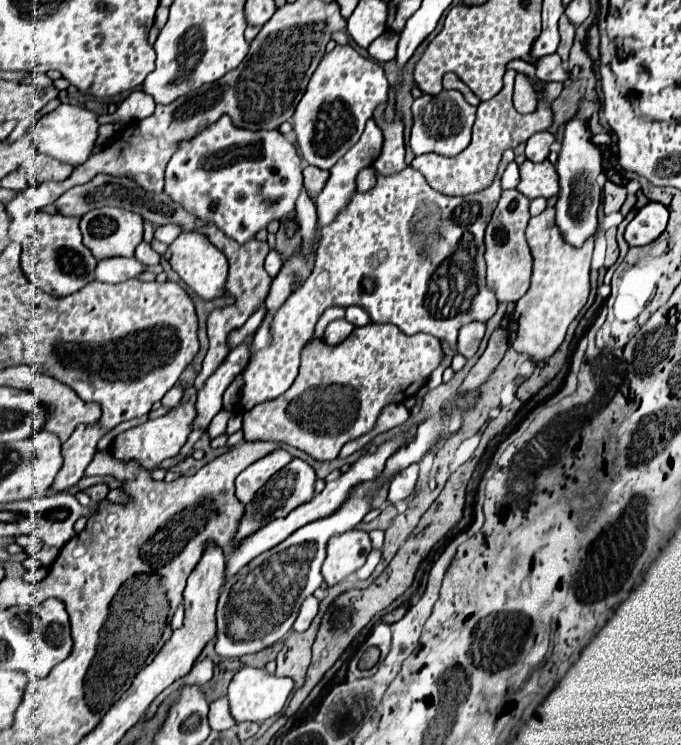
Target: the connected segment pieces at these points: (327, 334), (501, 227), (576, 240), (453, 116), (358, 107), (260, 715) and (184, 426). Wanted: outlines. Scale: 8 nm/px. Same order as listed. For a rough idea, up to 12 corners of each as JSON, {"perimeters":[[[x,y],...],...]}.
{"perimeters":[[[336,319],[326,327],[322,341],[338,345],[354,325]],[[502,191],[486,227],[488,287],[518,301],[530,287],[530,201]],[[572,117],[556,171],[556,225],[572,247],[596,233],[602,173],[588,125]],[[462,93],[414,101],[414,155],[468,147],[476,109]],[[336,45],[294,113],[308,165],[334,167],[388,81]],[[240,669],[230,687],[236,723],[282,713],[292,679]],[[196,405],[122,431],[112,443],[120,461],[152,471],[176,457],[192,431]]]}

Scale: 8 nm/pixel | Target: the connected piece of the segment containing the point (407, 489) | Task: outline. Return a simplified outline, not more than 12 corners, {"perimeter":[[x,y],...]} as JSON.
{"perimeter":[[418,463],[394,477],[388,501],[408,499],[416,487]]}

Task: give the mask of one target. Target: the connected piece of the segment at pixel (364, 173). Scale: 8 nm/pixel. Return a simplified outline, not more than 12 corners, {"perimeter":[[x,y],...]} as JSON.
{"perimeter":[[366,167],[356,177],[356,191],[370,191],[376,183],[374,169]]}

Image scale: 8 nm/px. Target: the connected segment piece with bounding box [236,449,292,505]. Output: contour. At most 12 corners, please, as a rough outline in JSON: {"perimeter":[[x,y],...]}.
{"perimeter":[[276,449],[236,477],[236,497],[244,505],[292,461]]}

